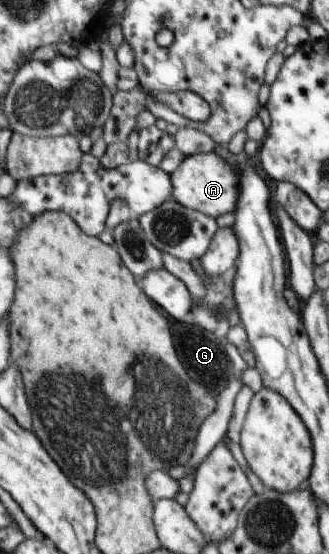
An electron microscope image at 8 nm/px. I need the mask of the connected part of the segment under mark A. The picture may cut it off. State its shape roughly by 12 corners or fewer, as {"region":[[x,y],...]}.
{"region":[[210,151],[170,173],[173,197],[217,218],[233,213],[238,175]]}

